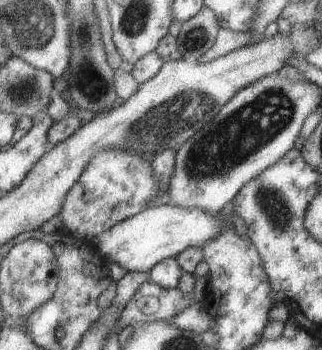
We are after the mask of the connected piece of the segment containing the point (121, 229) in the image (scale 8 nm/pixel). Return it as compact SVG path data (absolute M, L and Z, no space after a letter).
M170 204L158 205L157 207L148 207L133 217L124 219L115 224L112 228L105 230L102 234L96 235L92 240L92 246L97 253L107 260L108 263L116 264L126 268L130 272L150 272L150 280L162 286L165 289L173 289L178 286L178 280L182 276L182 267L175 259L182 251L188 247L202 247L205 242L214 238L223 229L223 216L220 213L216 215L208 214L203 210L185 209L179 206L173 207Z

